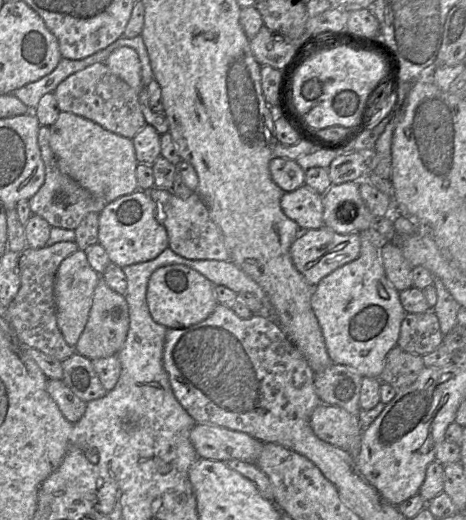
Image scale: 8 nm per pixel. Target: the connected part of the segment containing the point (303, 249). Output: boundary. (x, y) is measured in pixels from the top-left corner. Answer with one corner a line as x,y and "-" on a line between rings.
323,226
319,229
300,230
290,248
290,256
297,271
312,287
337,268
352,262
360,254
359,233
339,234

